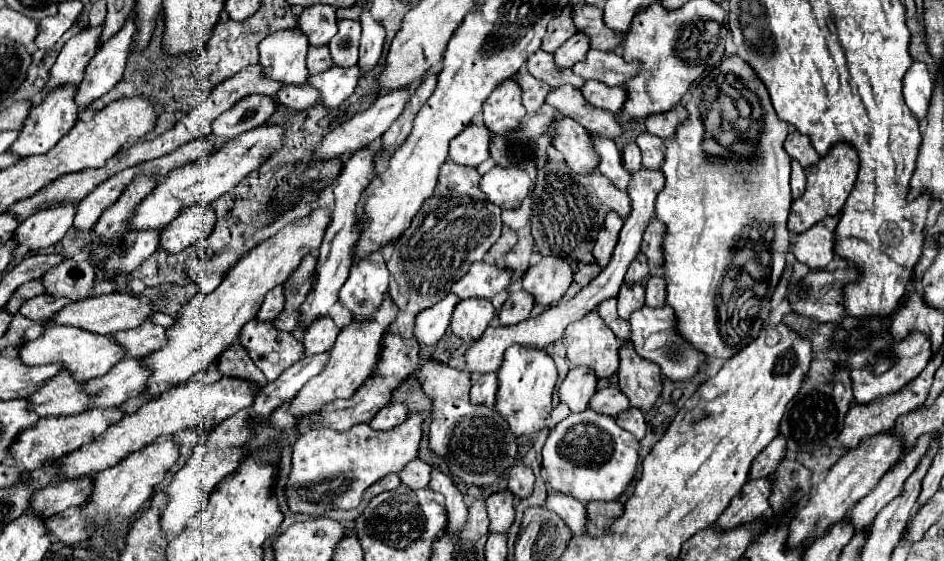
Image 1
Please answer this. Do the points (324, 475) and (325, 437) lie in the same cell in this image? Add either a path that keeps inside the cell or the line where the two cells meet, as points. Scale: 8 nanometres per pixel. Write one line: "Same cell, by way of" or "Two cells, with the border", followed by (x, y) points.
Same cell, by way of (323, 456)

